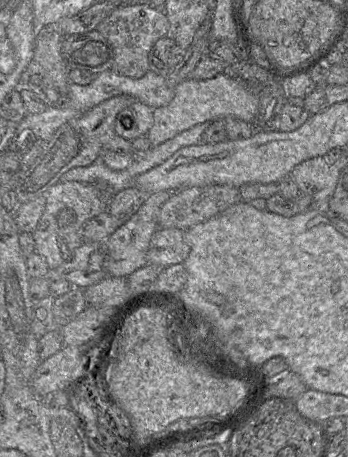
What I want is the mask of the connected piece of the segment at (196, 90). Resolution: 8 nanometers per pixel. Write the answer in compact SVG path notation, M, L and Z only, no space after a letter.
M224 73L206 80L187 78L174 88L171 102L153 109L153 126L147 133L152 147L156 147L179 133L207 121L234 116L252 123L258 111L258 98L245 82Z

